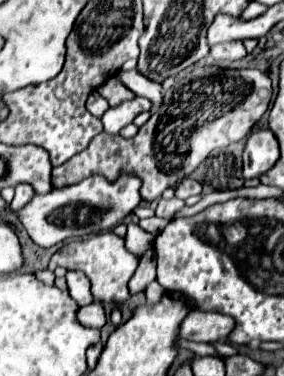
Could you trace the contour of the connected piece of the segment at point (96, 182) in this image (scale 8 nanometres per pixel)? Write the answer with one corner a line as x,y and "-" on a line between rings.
120,174
114,182
108,182
104,176
90,176
78,184
56,188
42,196
36,194
32,202
18,212
18,218
34,244
40,248
50,248
64,238
84,238
88,234
100,234
118,226
140,204
140,186
140,178
132,174

